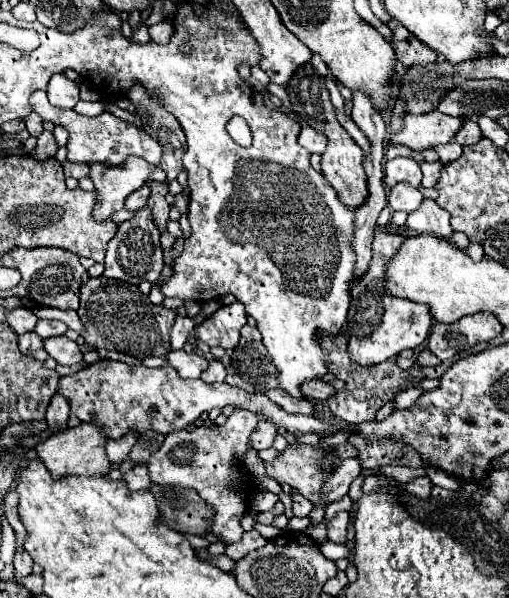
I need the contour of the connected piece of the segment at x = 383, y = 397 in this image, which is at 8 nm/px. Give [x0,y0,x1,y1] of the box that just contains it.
[322,333,408,425]

